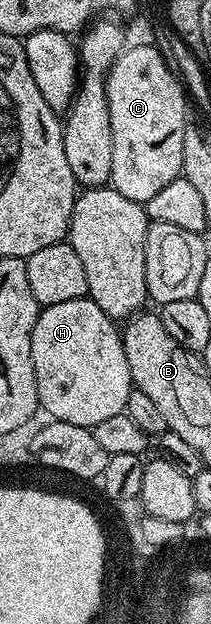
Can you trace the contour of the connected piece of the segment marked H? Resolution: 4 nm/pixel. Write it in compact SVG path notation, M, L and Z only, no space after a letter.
M90 297L69 299L66 303L53 303L40 308L31 336L31 358L37 379L39 403L42 412L48 413L48 418L77 423L91 430L97 423L126 410L133 386L129 359L125 359L123 335L116 322L105 315L105 311L101 311L101 307L97 307L97 303L93 303Z

